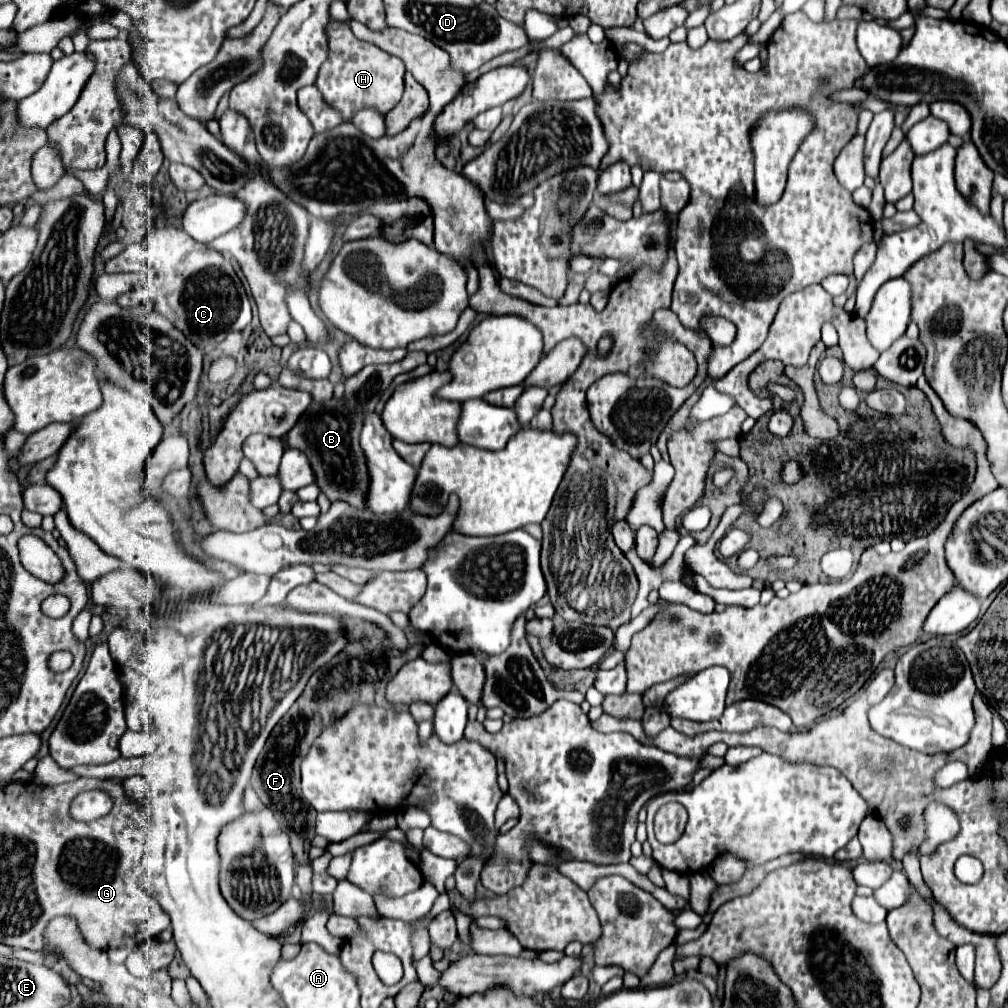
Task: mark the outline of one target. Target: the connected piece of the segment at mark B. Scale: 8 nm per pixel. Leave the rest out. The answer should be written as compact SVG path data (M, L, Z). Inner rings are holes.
M425 351L407 353L403 361L391 365L367 365L353 377L345 379L345 395L341 399L333 397L325 403L311 403L307 411L299 417L293 429L287 433L287 447L299 449L307 455L309 465L315 473L315 483L321 493L333 501L345 501L349 505L357 505L357 509L365 509L365 501L369 495L369 469L359 445L361 425L365 425L365 415L375 411L383 391L391 385L393 377L399 373L413 371L417 365L427 361Z

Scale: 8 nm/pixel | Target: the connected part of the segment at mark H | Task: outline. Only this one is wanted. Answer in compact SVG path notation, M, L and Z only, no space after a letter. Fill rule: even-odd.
M331 21L327 25L327 37L329 37L329 55L327 61L321 65L317 73L315 87L323 95L323 101L327 105L333 105L343 115L343 121L351 121L353 113L359 113L361 109L377 109L381 115L387 115L403 95L403 75L405 65L383 49L377 49L377 45L361 41L349 31L349 25L343 21Z

